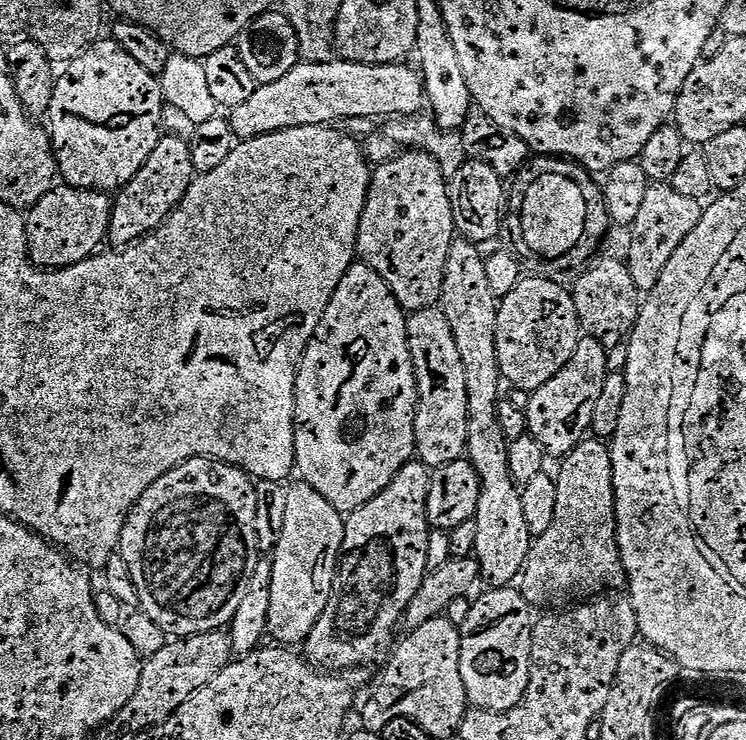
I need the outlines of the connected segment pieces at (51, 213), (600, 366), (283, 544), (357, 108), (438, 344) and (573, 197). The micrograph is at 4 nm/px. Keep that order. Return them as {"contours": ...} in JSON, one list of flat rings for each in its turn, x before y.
{"contours":[[[67,186,53,187,33,207,27,209,26,238,31,259,41,269,69,268,89,260,101,251,100,243,108,240,113,201,102,192,82,192]],[[584,336,578,342,570,362,550,378,537,392,526,400,527,431,538,441,549,457,563,458,589,435,595,406,602,395,602,388,609,376,609,349,602,347,592,336]],[[301,483,300,492,296,492,284,504,284,521,280,524,280,537,276,540,276,549,270,553,272,561,272,577,270,578,270,614,268,615,267,635,272,636,277,645,300,646,307,640,310,630,318,622,318,618,324,613,325,597,320,597,320,588,316,585,316,567,323,556,341,555,340,547,344,541,345,517,330,502,324,498,309,484]],[[339,58,322,64,299,63,278,82,256,86,250,98,230,112,233,137,243,142,298,126,335,125,336,120,415,117,425,107,424,84,415,67,399,64,352,64]],[[433,306,408,316,408,345,416,375,416,389,420,400,416,404,416,451,419,463,429,470,446,466,461,459,468,447,468,395,466,394,466,370,462,370,462,358,446,322,443,311]],[[548,172,545,176,540,176,524,192,524,201,520,204,520,236,524,239,524,244,529,248,533,257,541,261,560,259,563,255,570,253,579,244,583,227,586,221,585,199,578,186,573,182,568,174,559,176,556,172]]]}

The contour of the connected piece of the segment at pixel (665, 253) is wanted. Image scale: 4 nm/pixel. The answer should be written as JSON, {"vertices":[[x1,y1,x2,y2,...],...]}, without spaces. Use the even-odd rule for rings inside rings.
{"vertices":[[653,183,646,190,646,198,642,198,642,206,638,210,638,218,630,226,632,237,628,240,628,257,626,263,630,270,630,278,634,278,636,291,647,294,658,286,658,278,662,278,662,270,666,270,666,262,674,258,674,250,686,242,686,234,698,226,702,208,697,201,682,198,672,189,671,183]]}

